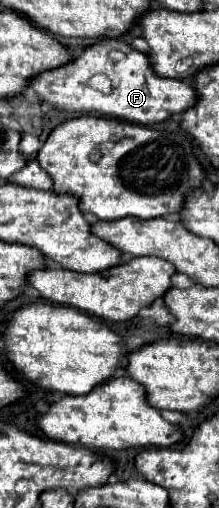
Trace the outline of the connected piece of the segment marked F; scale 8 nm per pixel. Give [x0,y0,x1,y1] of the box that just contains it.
[29,38,197,126]

